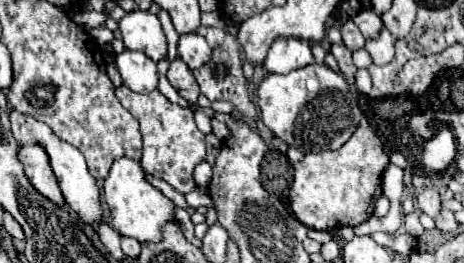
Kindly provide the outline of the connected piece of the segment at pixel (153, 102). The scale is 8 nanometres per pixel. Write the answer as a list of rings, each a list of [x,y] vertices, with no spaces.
[[[120,85],[116,89],[116,97],[140,123],[140,133],[144,139],[144,151],[142,151],[140,163],[144,171],[154,177],[164,179],[178,193],[184,193],[184,195],[190,193],[196,187],[194,167],[206,159],[204,133],[198,131],[192,109],[170,103],[158,89],[140,95],[140,93],[130,91],[126,85]]]

